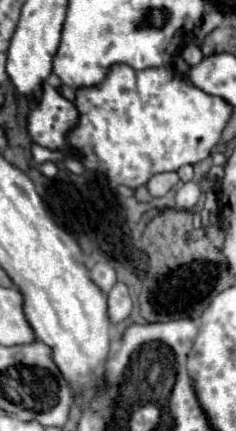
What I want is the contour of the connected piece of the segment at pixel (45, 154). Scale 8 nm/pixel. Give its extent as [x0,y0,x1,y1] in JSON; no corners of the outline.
[31,144,61,164]

